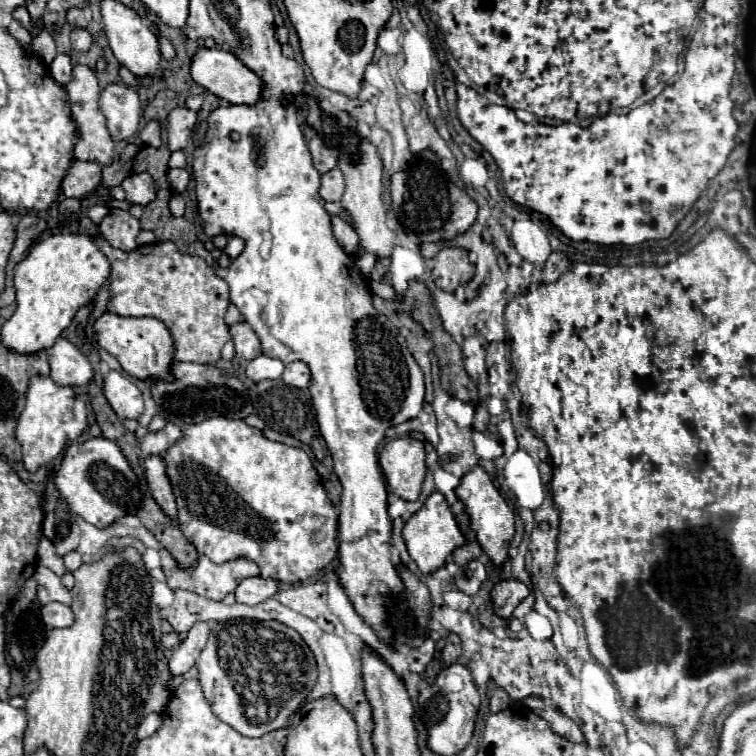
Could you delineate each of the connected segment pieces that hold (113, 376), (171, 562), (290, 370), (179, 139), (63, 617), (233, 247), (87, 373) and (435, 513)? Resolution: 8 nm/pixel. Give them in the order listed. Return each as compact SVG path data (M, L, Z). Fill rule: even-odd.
M111 370L105 378L103 392L119 418L139 418L143 412L143 396L139 388L135 388L123 374Z
M161 548L159 554L161 554L161 568L163 568L165 576L167 576L167 586L171 590L189 590L189 592L195 592L195 594L211 598L211 600L223 600L227 594L235 592L235 586L239 586L241 580L251 578L251 576L259 576L259 566L255 562L247 560L247 558L237 558L233 562L215 564L207 556L199 556L193 566L185 568L185 566L179 566L175 562L175 558L171 556L169 550Z
M291 362L285 366L283 372L283 382L287 382L287 386L295 386L305 390L309 386L309 368L303 362Z
M175 108L169 114L169 126L167 126L167 134L169 134L169 150L184 149L191 136L191 130L197 124L197 112L189 110L189 108Z
M51 602L51 604L45 604L41 608L41 620L43 620L45 628L49 628L49 630L53 630L53 628L67 628L67 626L73 624L73 612L65 604Z
M231 236L229 244L225 246L225 254L229 254L229 258L233 260L243 252L243 248L245 248L245 242L241 238L237 238L237 236Z
M65 338L47 348L47 358L51 366L51 380L59 386L83 386L93 378L93 368L89 360Z
M433 492L427 502L405 522L405 528L403 528L403 540L407 544L407 550L409 550L409 556L415 560L415 564L419 566L419 570L423 574L431 574L435 572L437 568L445 566L449 554L463 546L465 538L455 522L455 516L451 514L451 508L445 500L445 496L441 492Z

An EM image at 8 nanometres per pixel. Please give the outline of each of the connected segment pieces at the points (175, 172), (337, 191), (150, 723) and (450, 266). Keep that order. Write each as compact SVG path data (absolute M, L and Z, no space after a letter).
M171 168L167 176L169 176L169 182L175 192L183 192L189 184L189 172L185 168Z
M333 168L331 172L321 176L319 194L325 202L339 202L343 198L343 190L345 190L345 180L339 168Z
M153 712L153 714L149 714L149 716L141 722L141 726L137 728L135 738L137 738L137 740L143 740L143 738L155 734L159 726L161 726L161 714L159 714L159 712Z
M445 246L433 258L433 280L445 292L453 292L459 284L469 282L473 274L475 266L469 262L469 254L463 248Z

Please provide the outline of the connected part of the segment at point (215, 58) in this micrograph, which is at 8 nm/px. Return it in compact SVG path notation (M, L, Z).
M199 48L191 58L191 78L207 92L231 104L255 104L261 94L261 80L239 58L223 48Z

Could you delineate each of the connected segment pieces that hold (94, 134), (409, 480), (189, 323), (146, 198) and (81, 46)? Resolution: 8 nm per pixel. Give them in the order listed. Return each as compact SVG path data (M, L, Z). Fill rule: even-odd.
M77 64L73 66L73 80L69 84L65 84L67 96L69 96L69 108L71 108L71 118L77 124L77 132L79 132L79 140L75 144L73 156L75 160L87 160L87 162L97 162L101 166L111 164L113 160L113 140L105 128L105 116L99 110L99 96L101 96L101 88L97 84L97 76L89 66Z
M397 438L385 444L379 454L387 486L403 500L417 500L427 474L425 446L415 438Z
M95 236L97 246L111 262L111 302L108 311L119 316L153 316L167 324L175 340L175 360L195 362L195 364L215 364L221 358L221 348L229 336L229 326L225 324L225 310L229 304L229 286L215 270L199 256L181 254L173 242L157 242L139 246L133 252L121 252L111 248L101 236Z
M143 172L143 174L131 174L129 178L123 180L123 190L125 190L125 198L127 202L131 204L139 204L139 206L147 206L155 200L155 184L153 184L153 178Z
M73 28L71 32L71 44L75 50L89 50L93 44L93 36L85 28Z

